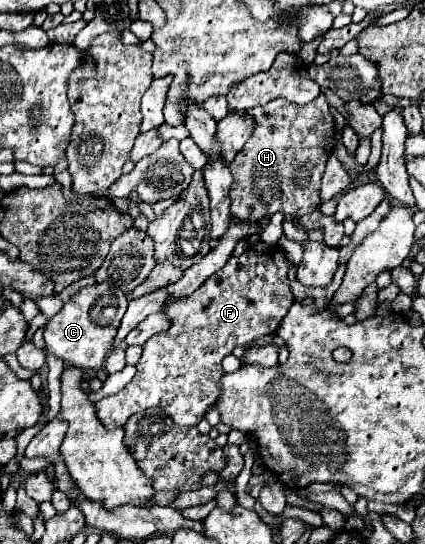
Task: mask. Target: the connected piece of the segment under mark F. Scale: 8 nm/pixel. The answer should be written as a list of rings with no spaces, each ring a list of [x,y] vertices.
[[[258,240],[244,254],[230,256],[228,262],[210,278],[206,278],[206,282],[194,294],[180,300],[174,298],[168,300],[162,312],[170,316],[170,328],[154,334],[144,344],[144,354],[136,364],[136,376],[132,378],[132,382],[126,388],[122,388],[118,394],[106,396],[96,402],[98,420],[106,428],[118,428],[124,426],[132,414],[156,406],[162,408],[178,426],[196,426],[206,414],[206,410],[218,398],[218,380],[224,374],[220,364],[222,358],[230,354],[236,346],[246,346],[256,338],[276,334],[282,318],[288,314],[290,306],[294,304],[294,294],[290,290],[290,280],[288,280],[290,268],[292,262],[286,258],[280,246],[268,246],[266,242]]]

